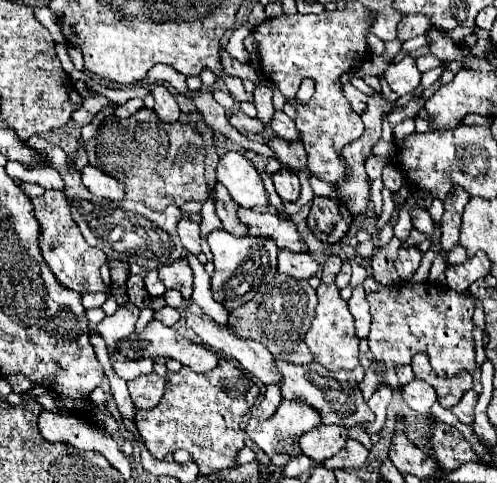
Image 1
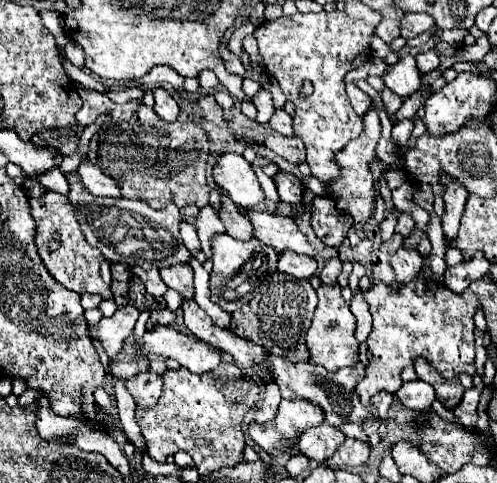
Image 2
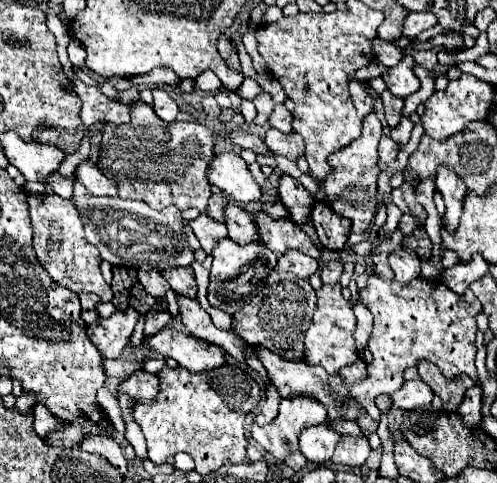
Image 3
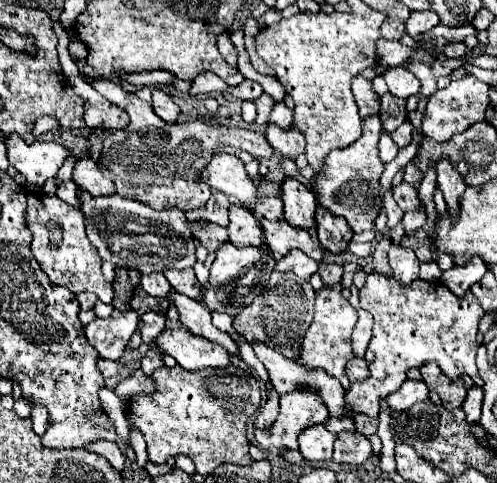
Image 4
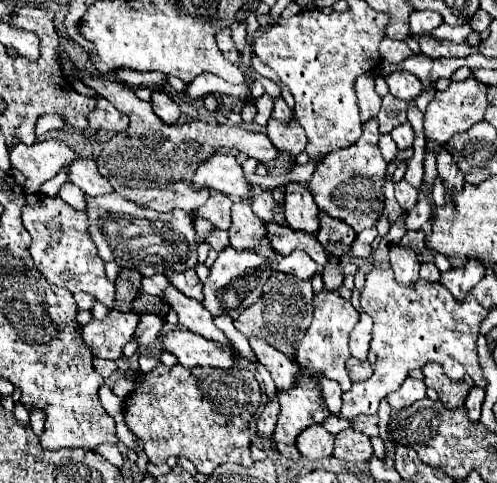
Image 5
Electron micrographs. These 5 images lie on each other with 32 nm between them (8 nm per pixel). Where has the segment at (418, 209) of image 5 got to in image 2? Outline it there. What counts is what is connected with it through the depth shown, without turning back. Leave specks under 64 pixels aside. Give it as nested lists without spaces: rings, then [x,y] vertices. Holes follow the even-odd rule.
[[[400,212],[398,224],[396,224],[396,232],[398,232],[402,238],[406,238],[412,230],[414,230],[414,220],[412,220],[412,216],[408,213]]]

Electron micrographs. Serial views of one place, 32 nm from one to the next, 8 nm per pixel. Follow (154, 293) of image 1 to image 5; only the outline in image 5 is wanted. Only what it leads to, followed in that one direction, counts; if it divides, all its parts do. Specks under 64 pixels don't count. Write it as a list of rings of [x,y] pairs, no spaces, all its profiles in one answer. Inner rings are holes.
[[[156,274],[152,277],[143,277],[141,289],[153,296],[164,296],[164,290],[169,282],[163,274]]]

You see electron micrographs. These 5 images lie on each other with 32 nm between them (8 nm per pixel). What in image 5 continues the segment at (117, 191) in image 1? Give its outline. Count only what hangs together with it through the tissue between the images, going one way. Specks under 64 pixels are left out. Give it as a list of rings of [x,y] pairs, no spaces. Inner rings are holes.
[[[76,160],[72,166],[68,166],[68,180],[82,188],[86,196],[100,196],[112,192],[108,180],[98,174],[94,160]]]

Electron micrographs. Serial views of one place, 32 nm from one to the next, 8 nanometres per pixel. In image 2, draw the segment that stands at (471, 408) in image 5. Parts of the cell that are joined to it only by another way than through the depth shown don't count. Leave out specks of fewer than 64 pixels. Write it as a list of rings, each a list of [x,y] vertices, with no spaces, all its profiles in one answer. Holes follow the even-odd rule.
[[[470,388],[470,390],[466,390],[462,402],[454,408],[456,418],[466,428],[474,428],[476,422],[478,422],[478,402],[480,402],[480,390],[478,388]]]

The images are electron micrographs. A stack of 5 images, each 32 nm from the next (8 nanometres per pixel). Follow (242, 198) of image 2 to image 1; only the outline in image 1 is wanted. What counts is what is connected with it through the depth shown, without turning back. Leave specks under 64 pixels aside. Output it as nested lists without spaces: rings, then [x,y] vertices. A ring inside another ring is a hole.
[[[228,152],[220,158],[216,180],[230,192],[232,200],[242,208],[266,208],[268,194],[262,186],[260,174],[250,160],[238,152]]]

